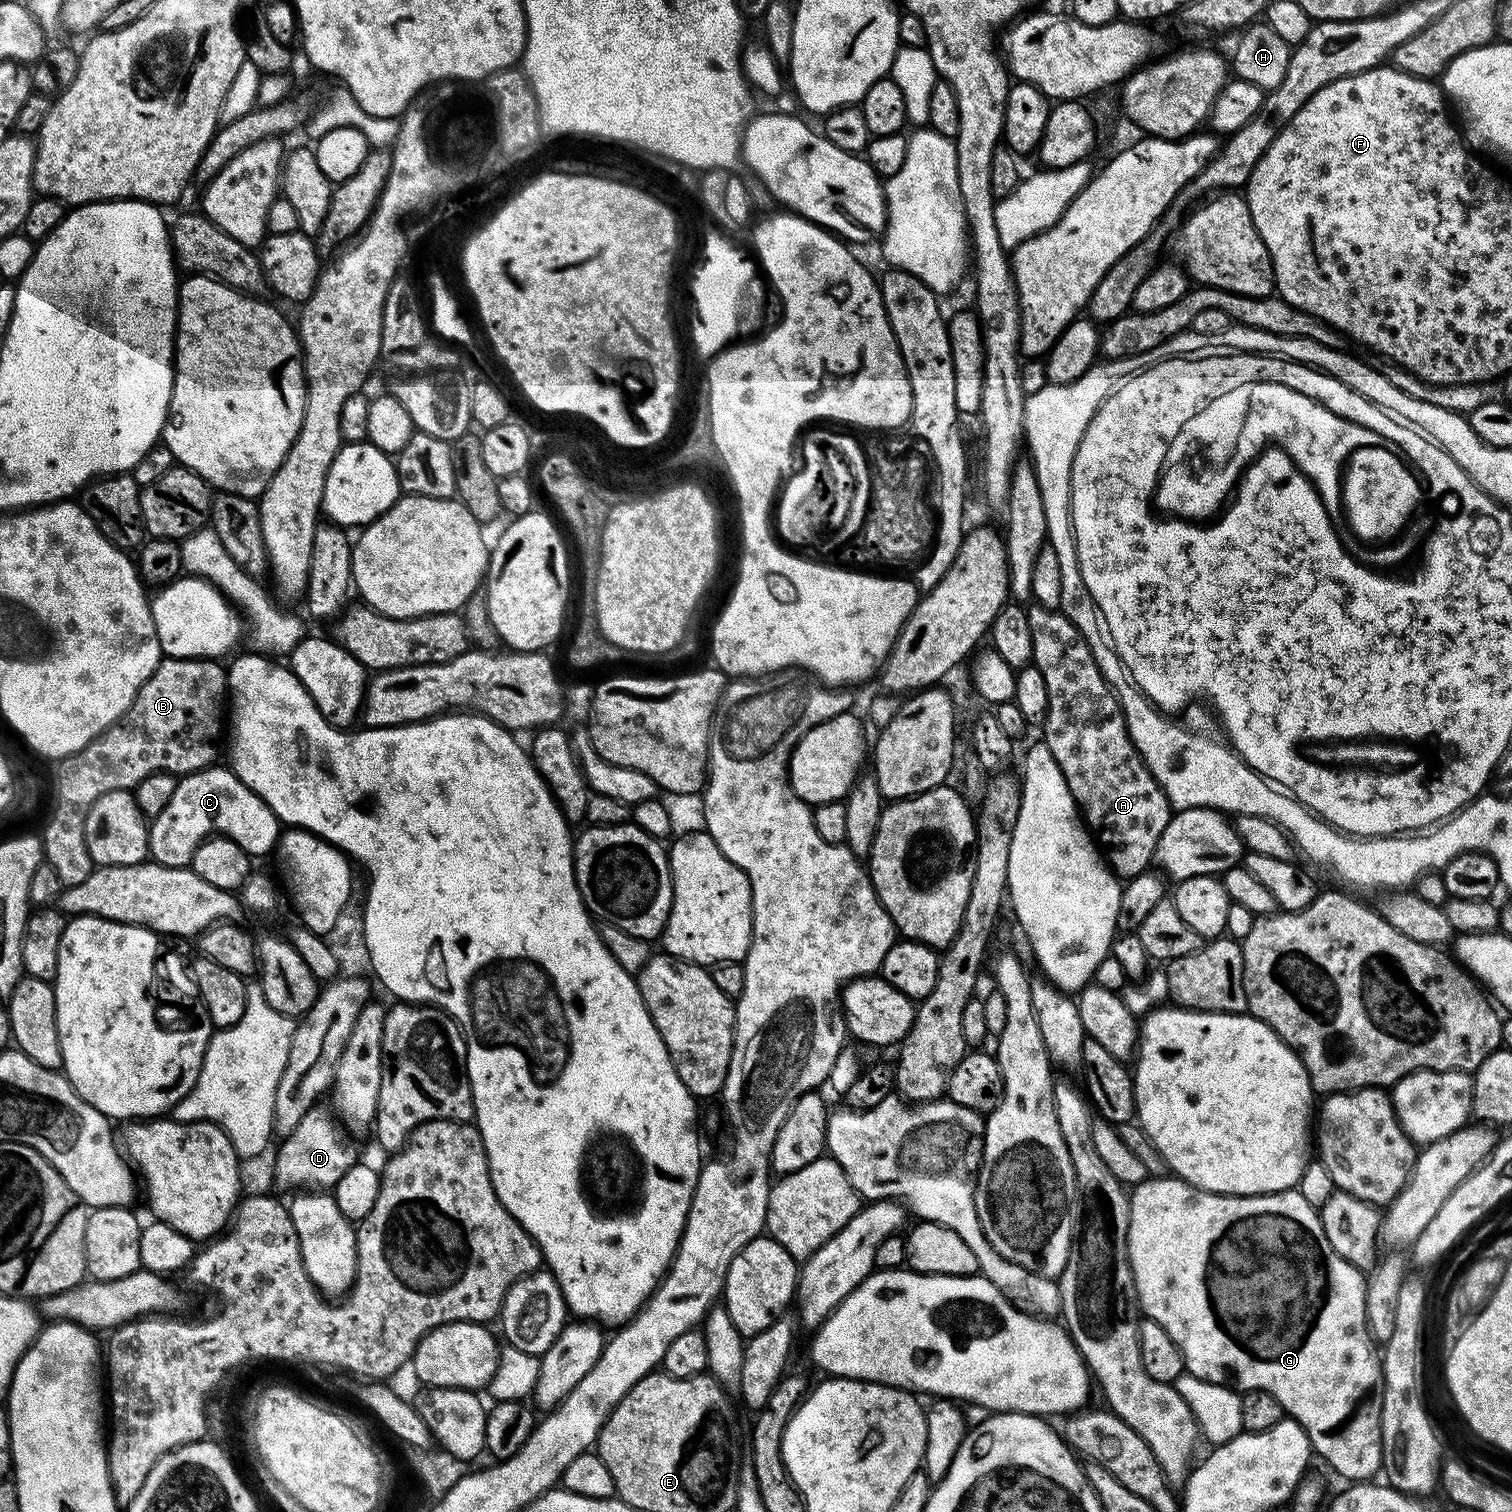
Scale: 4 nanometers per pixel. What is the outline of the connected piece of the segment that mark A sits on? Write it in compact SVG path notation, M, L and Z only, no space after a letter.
M1033 603L1027 609L1027 614L1030 624L1030 637L1033 643L1031 663L1038 670L1038 674L1042 674L1042 678L1046 681L1046 694L1048 695L1046 718L1042 725L1042 731L1044 731L1042 742L1046 746L1050 746L1050 754L1054 754L1054 762L1058 762L1058 770L1062 770L1062 778L1066 778L1066 786L1070 786L1070 794L1074 798L1076 807L1080 810L1081 817L1086 821L1087 827L1094 833L1095 839L1103 845L1102 855L1108 867L1121 881L1133 880L1138 874L1149 871L1156 855L1158 838L1162 838L1162 830L1166 830L1170 818L1174 815L1174 809L1168 803L1164 791L1160 789L1160 784L1152 777L1150 770L1144 764L1144 760L1138 754L1138 750L1132 744L1118 698L1113 694L1106 678L1102 678L1102 670L1098 670L1098 662L1094 662L1094 654L1090 654L1090 646L1086 646L1086 638L1082 638L1078 626L1074 626L1074 622L1070 622L1070 618L1066 618L1063 612L1055 608L1043 608L1041 604L1037 603Z

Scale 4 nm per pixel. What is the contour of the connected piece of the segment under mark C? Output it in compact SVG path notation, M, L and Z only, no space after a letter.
M213 766L187 773L176 784L169 805L149 823L149 857L171 868L189 867L199 845L212 835L228 837L252 858L274 850L282 825L264 800L237 778L229 767Z

